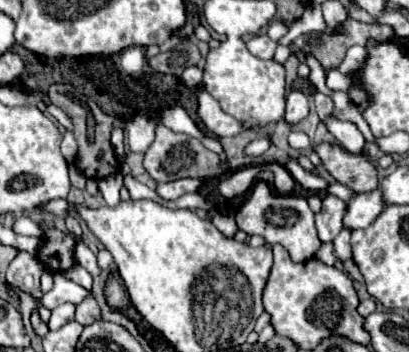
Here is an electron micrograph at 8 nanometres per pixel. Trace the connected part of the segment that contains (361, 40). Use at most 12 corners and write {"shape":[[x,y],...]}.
{"shape":[[345,20],[337,30],[303,34],[295,44],[325,70],[367,42],[389,42],[383,24]]}

